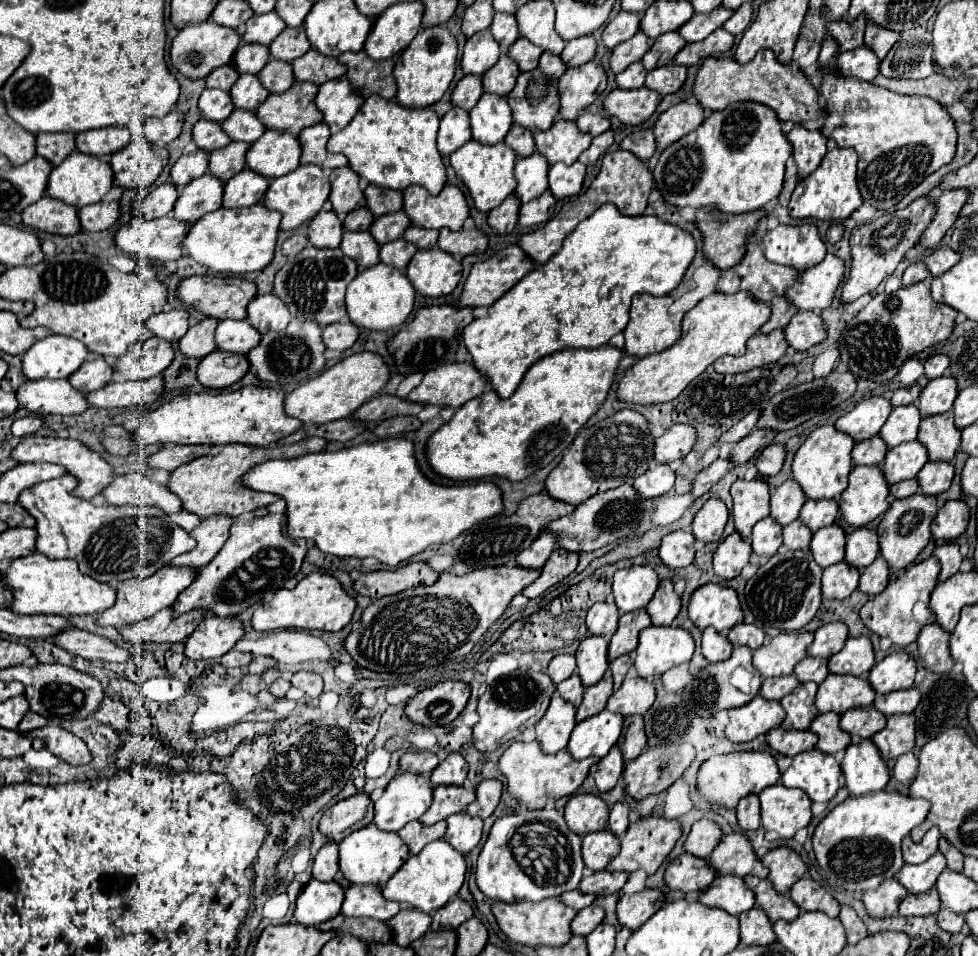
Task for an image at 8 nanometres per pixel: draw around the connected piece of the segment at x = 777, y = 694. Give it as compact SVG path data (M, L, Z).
M790 674L790 676L780 676L774 680L764 680L760 688L760 696L766 700L782 700L786 694L790 694L800 682Z

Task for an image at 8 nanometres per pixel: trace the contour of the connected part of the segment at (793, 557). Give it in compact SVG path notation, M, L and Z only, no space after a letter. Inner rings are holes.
M780 546L780 550L758 568L758 572L746 582L746 602L756 616L756 620L762 626L772 626L782 632L794 632L804 628L818 612L822 594L820 594L820 578L822 578L822 568L814 564L814 558L806 550L788 550L786 546Z

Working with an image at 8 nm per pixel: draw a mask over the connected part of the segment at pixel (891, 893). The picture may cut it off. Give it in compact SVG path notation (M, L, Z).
M890 878L890 880L882 882L882 888L864 892L862 902L864 902L864 908L866 908L868 916L890 918L898 910L898 904L902 902L902 898L906 894L908 894L906 888L896 878Z

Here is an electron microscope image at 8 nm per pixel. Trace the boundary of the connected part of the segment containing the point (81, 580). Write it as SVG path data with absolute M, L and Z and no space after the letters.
M40 552L16 558L2 578L14 592L10 610L18 614L96 614L110 608L116 600L116 588L82 574L74 560L50 560Z

